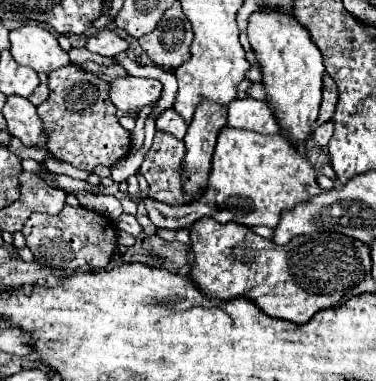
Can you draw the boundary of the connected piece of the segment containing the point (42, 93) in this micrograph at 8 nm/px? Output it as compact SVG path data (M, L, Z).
M39 74L39 80L41 80L41 84L39 84L37 90L29 96L29 102L35 104L35 106L39 106L41 102L45 102L45 98L49 96L49 90L47 90L47 74Z

